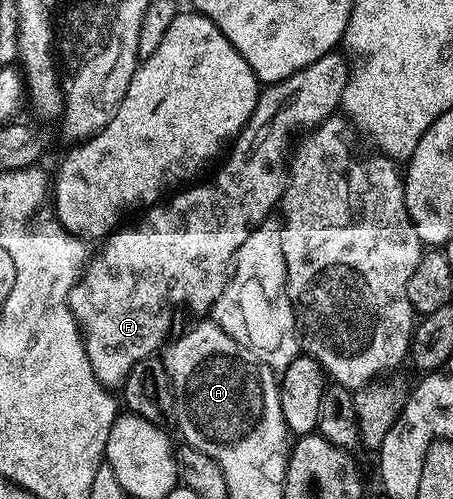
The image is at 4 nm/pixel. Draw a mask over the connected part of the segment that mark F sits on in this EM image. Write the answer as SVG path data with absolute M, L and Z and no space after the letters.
M338 55L321 56L307 68L293 72L287 80L263 87L258 93L250 121L233 137L228 148L230 157L215 174L214 184L195 183L190 186L195 188L187 187L182 190L187 192L179 191L174 194L179 196L171 195L165 202L147 207L141 213L143 216L139 224L131 228L122 226L111 232L101 241L102 249L89 257L70 292L70 312L82 333L88 362L105 388L114 390L125 384L128 374L138 363L155 355L159 351L157 348L161 349L171 339L170 327L174 324L177 308L187 308L192 315L198 316L194 318L202 318L205 312L207 315L213 309L220 294L224 294L240 246L244 246L255 228L267 223L266 215L279 207L286 193L288 153L292 148L290 139L297 132L305 133L317 128L339 111L344 86L350 80L351 65L346 64L345 55Z

